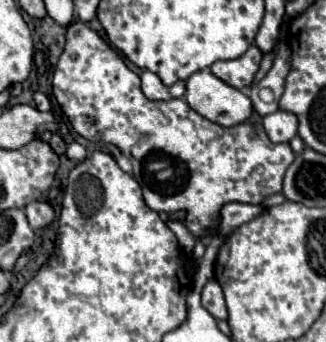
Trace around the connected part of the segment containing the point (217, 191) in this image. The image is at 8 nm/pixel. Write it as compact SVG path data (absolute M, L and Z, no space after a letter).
M72 20L68 24L66 46L53 72L52 90L62 112L70 118L74 130L80 136L92 142L115 145L130 158L134 166L134 178L140 182L144 200L152 210L168 214L176 210L188 210L184 224L196 238L212 234L222 204L262 204L268 196L282 192L284 172L294 160L290 146L270 142L262 124L244 122L224 128L194 112L182 98L158 102L140 98L140 76L128 68L124 58L96 30L80 20Z

